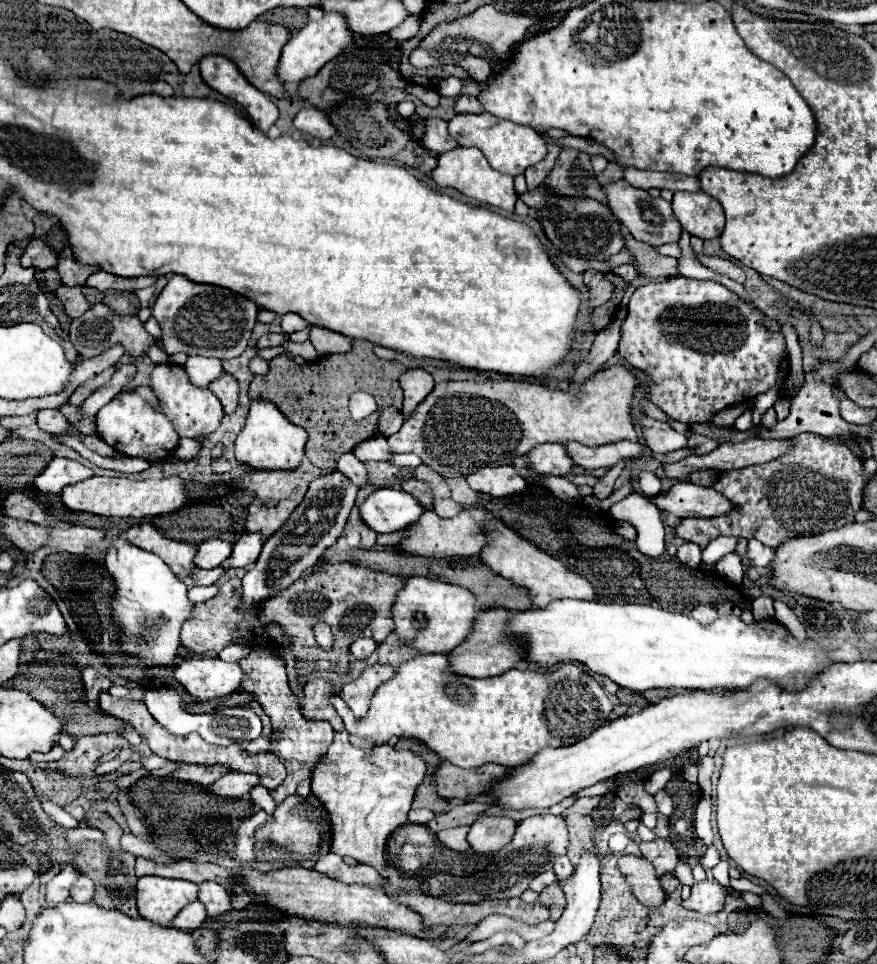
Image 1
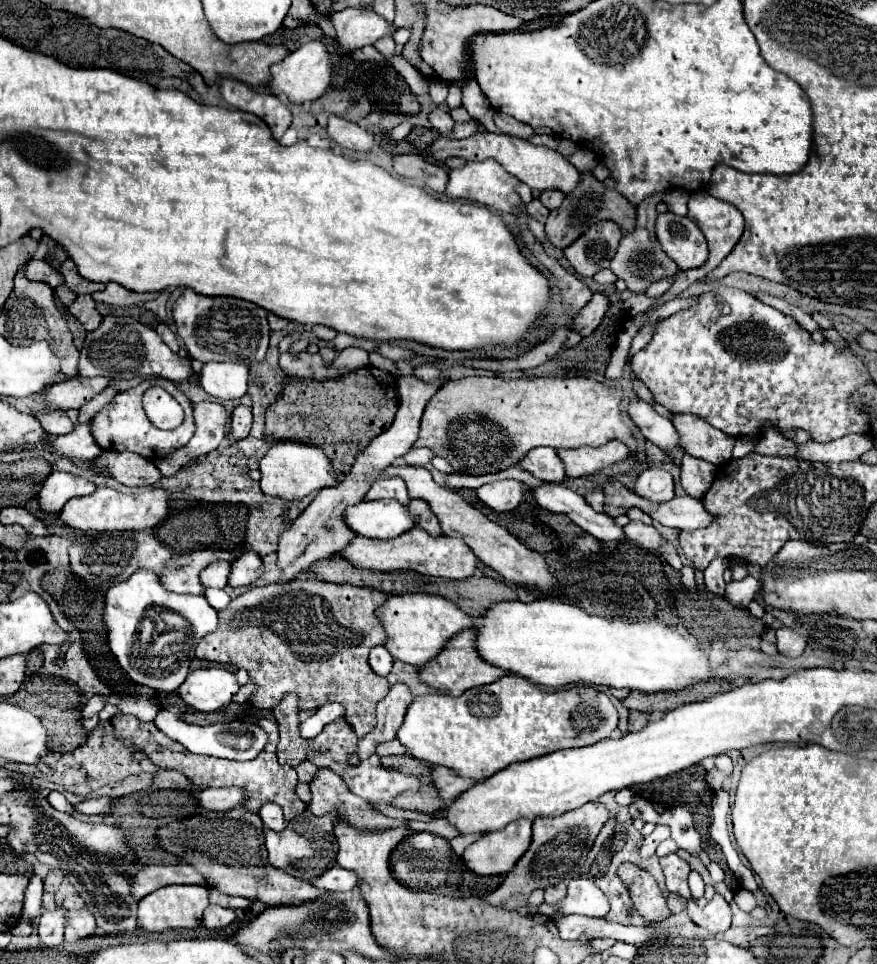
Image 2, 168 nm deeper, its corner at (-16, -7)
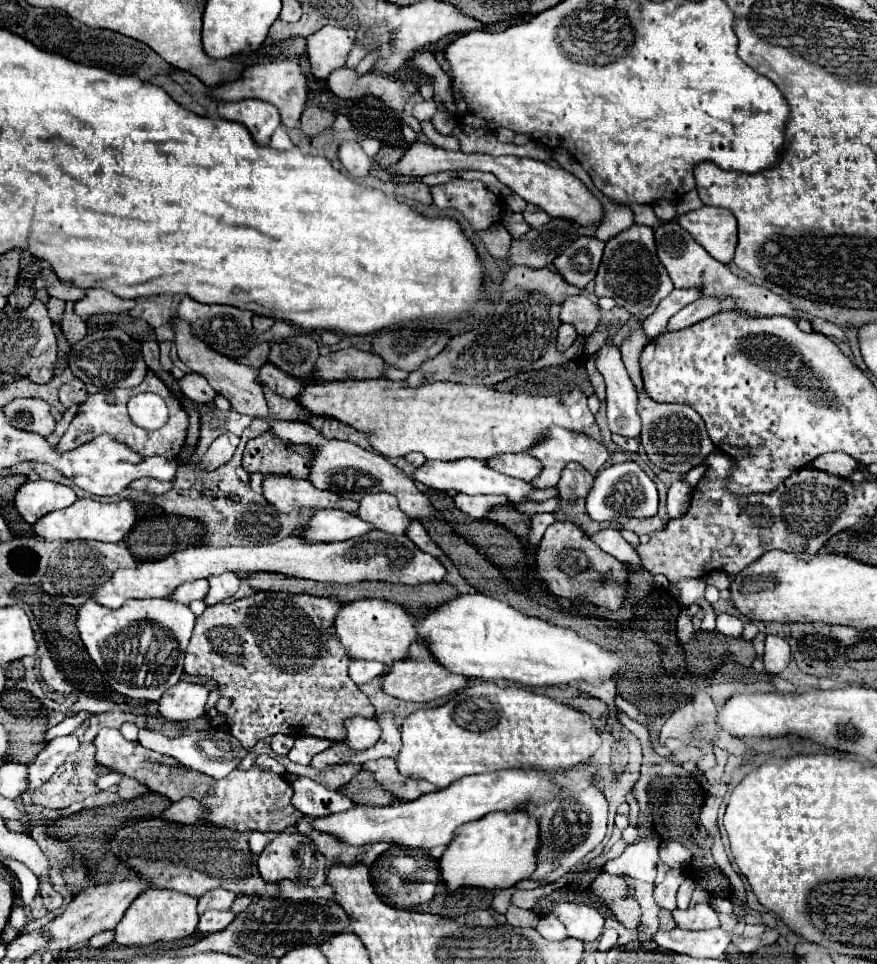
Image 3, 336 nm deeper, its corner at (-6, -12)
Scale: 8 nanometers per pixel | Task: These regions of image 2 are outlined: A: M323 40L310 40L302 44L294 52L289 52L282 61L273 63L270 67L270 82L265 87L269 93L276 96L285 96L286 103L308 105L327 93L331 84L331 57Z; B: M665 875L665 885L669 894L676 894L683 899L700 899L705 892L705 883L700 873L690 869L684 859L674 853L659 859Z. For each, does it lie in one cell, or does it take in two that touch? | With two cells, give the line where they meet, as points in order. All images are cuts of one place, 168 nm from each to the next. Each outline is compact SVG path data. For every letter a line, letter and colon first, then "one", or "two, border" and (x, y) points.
A: one
B: two, border (693, 870), (686, 879), (691, 897)

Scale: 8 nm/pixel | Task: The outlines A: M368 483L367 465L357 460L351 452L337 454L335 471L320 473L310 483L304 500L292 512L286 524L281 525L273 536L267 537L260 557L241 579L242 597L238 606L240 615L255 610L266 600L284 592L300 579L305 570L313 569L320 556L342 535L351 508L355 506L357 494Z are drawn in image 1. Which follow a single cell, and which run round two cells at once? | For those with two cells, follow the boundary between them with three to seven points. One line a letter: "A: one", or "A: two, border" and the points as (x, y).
A: two, border (335, 470), (341, 471), (360, 487)

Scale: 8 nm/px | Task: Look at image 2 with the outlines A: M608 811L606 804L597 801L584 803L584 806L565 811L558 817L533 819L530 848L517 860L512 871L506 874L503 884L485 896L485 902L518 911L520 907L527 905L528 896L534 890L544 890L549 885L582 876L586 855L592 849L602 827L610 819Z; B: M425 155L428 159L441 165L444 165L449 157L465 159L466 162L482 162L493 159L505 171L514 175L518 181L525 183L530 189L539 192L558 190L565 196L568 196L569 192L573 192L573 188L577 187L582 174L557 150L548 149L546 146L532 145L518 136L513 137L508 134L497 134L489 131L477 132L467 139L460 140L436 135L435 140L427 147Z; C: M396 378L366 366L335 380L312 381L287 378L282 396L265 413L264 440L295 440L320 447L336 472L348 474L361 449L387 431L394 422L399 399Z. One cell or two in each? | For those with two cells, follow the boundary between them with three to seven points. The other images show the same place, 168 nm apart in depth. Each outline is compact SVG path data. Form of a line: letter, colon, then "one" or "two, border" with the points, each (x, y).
A: one
B: one
C: one

